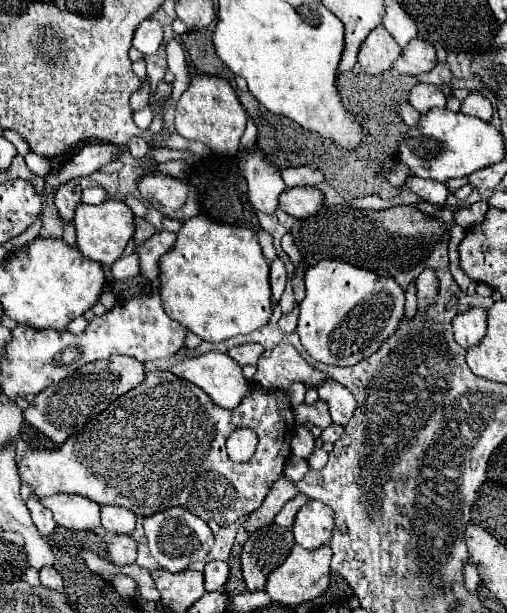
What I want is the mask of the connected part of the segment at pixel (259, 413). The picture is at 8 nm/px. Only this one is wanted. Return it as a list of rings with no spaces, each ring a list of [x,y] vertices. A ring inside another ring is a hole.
[[[163,370],[147,372],[147,378],[137,388],[119,396],[109,408],[105,408],[85,428],[69,436],[61,448],[55,450],[27,450],[19,462],[21,482],[27,482],[37,498],[53,494],[79,494],[99,506],[113,504],[135,512],[137,516],[153,516],[173,506],[183,506],[197,518],[209,522],[215,520],[219,526],[229,526],[237,518],[257,510],[271,486],[279,476],[287,458],[291,456],[291,438],[295,432],[295,418],[287,404],[285,392],[253,392],[235,410],[219,408],[211,404],[211,398],[195,384]],[[235,428],[253,428],[259,436],[253,458],[245,464],[235,464],[225,452],[225,440]]]

